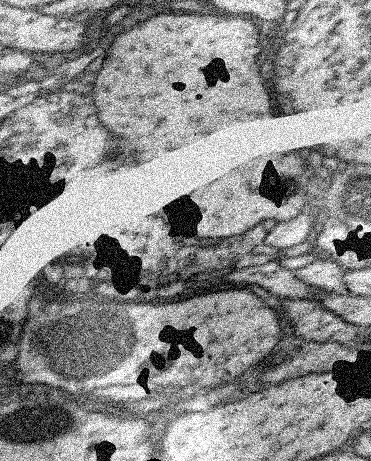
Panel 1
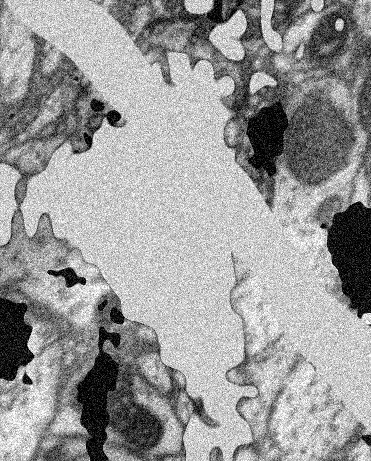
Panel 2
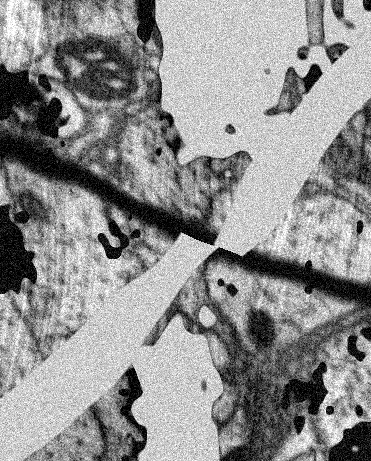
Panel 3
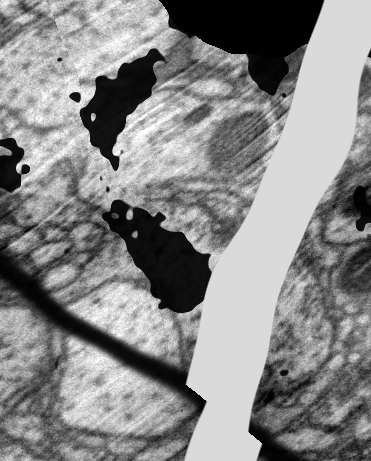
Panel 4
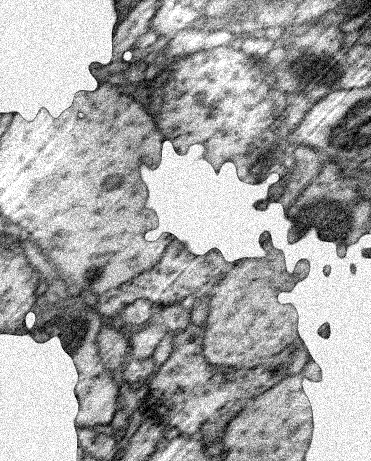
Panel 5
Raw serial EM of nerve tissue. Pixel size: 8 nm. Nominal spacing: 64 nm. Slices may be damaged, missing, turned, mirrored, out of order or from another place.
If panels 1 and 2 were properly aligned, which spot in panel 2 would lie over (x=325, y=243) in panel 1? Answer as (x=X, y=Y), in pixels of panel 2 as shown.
(x=154, y=363)

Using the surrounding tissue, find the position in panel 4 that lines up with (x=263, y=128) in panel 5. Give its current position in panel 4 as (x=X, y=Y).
(x=303, y=268)

